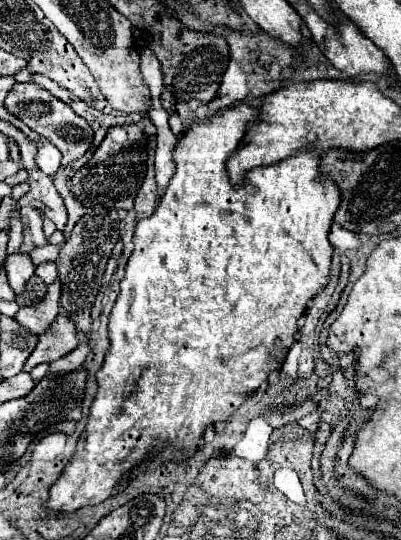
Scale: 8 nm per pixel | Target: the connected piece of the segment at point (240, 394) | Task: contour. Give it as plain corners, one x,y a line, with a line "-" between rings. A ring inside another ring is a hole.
241,101
241,103
235,103
231,107
219,109
215,115
211,115
207,119
191,121
189,129
185,129
185,133
179,135
177,147
173,151
173,161
175,161
177,171
171,177
169,187
161,195
153,213
149,217
141,219
137,223
137,229
135,229
135,237
133,237
135,249
129,257
125,277
121,281
121,293
119,293
119,297
113,305
111,317
109,317
111,347
105,355
103,367
97,371
99,389
97,389
95,401
91,405
87,427
79,438
73,458
63,469
57,483
49,489
47,507
73,513
81,507
99,505
107,497
117,495
125,487
121,483
121,479
127,477
127,473
131,471
131,467
137,461
151,455
151,451
155,449
153,447
155,443
163,445
163,451
165,451
163,459
185,459
185,457
189,457
197,449
201,433
205,431
207,425
217,425
217,423
227,421
231,417
231,413
235,413
241,407
247,391
267,387
269,373
281,369
281,365
283,365
283,361
285,361
289,349
291,349
291,343
295,341
297,319
307,309
307,301
311,297
315,297
327,285
329,269
331,269
331,253
333,253
333,247
331,247
327,235
329,235
329,229
331,229
331,223
333,223
333,215
335,215
335,211
339,209
339,203
341,203
339,187
333,179
329,179
329,175
325,175
321,171
323,153
319,149
301,151
301,153
297,153
289,159
277,161
273,165
251,169
249,173
245,173
243,185
235,187
229,181
227,159
229,159
231,153
235,153
239,149
239,143
241,143
243,135
247,133
247,125
255,123
255,121
259,121
259,107

